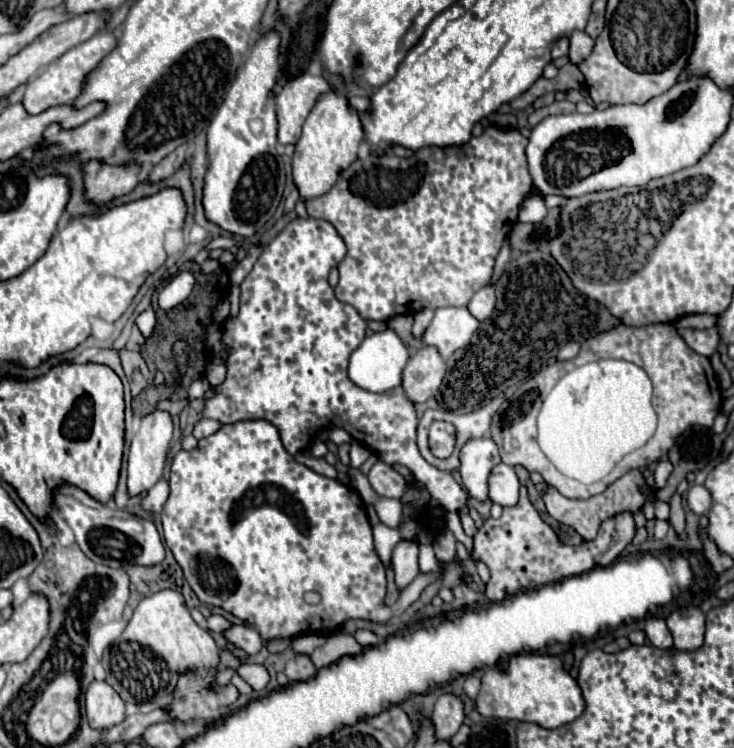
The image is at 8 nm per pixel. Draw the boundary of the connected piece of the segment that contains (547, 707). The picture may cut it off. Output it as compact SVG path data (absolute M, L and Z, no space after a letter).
M524 653L514 655L506 663L486 667L482 677L482 689L476 697L476 709L484 717L512 719L512 721L532 721L546 729L572 723L584 711L582 691L564 669L558 657Z

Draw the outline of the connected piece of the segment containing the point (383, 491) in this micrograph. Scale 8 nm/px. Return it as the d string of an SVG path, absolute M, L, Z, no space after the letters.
M382 461L374 463L374 467L368 473L368 481L378 495L388 495L394 499L400 499L410 485L410 481L406 481L406 477L402 477L400 473L396 473L390 465L386 465Z

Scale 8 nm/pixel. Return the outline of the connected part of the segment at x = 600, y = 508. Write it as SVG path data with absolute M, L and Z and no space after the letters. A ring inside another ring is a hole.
M632 469L626 475L622 475L620 479L616 479L612 485L608 485L608 489L604 493L594 495L590 499L568 499L568 497L560 495L550 485L544 489L542 499L544 499L546 511L548 511L550 517L554 517L556 521L560 521L564 525L570 525L584 541L592 541L604 519L608 519L612 515L618 515L618 513L624 513L624 511L638 511L644 505L646 497L640 493L640 485L644 485L644 479L642 479L638 469Z

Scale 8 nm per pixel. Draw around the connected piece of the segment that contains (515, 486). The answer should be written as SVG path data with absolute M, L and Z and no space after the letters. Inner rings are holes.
M498 463L488 479L490 499L502 507L512 507L518 503L518 489L520 489L520 481L514 469L506 463Z

